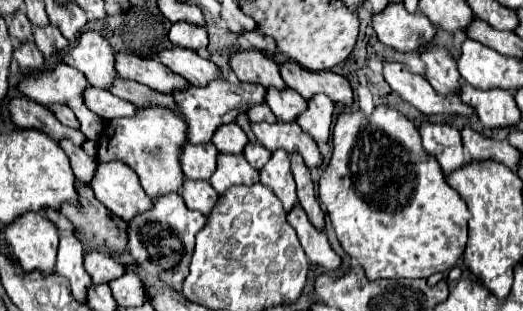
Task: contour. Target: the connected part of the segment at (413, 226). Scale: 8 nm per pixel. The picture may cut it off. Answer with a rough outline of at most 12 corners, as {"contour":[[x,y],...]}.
{"contour":[[391,107],[341,113],[319,181],[369,279],[449,271],[467,205]]}

